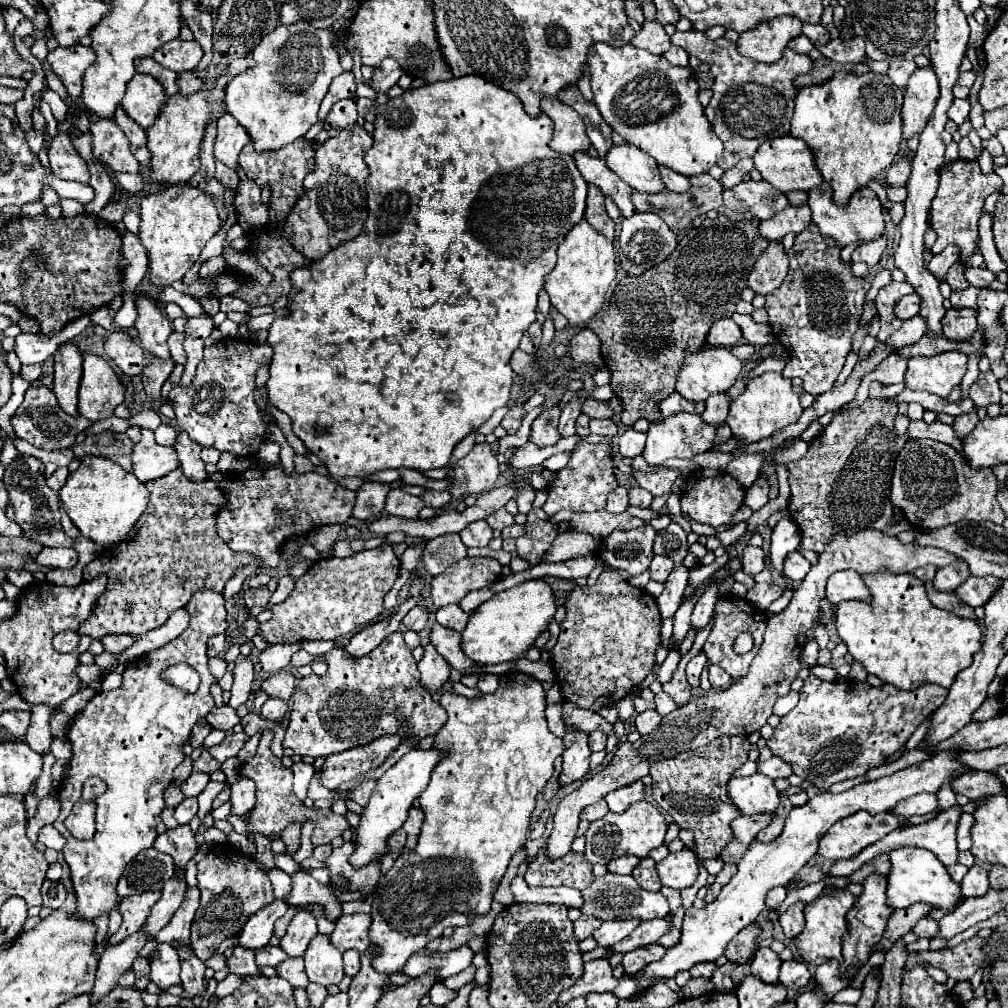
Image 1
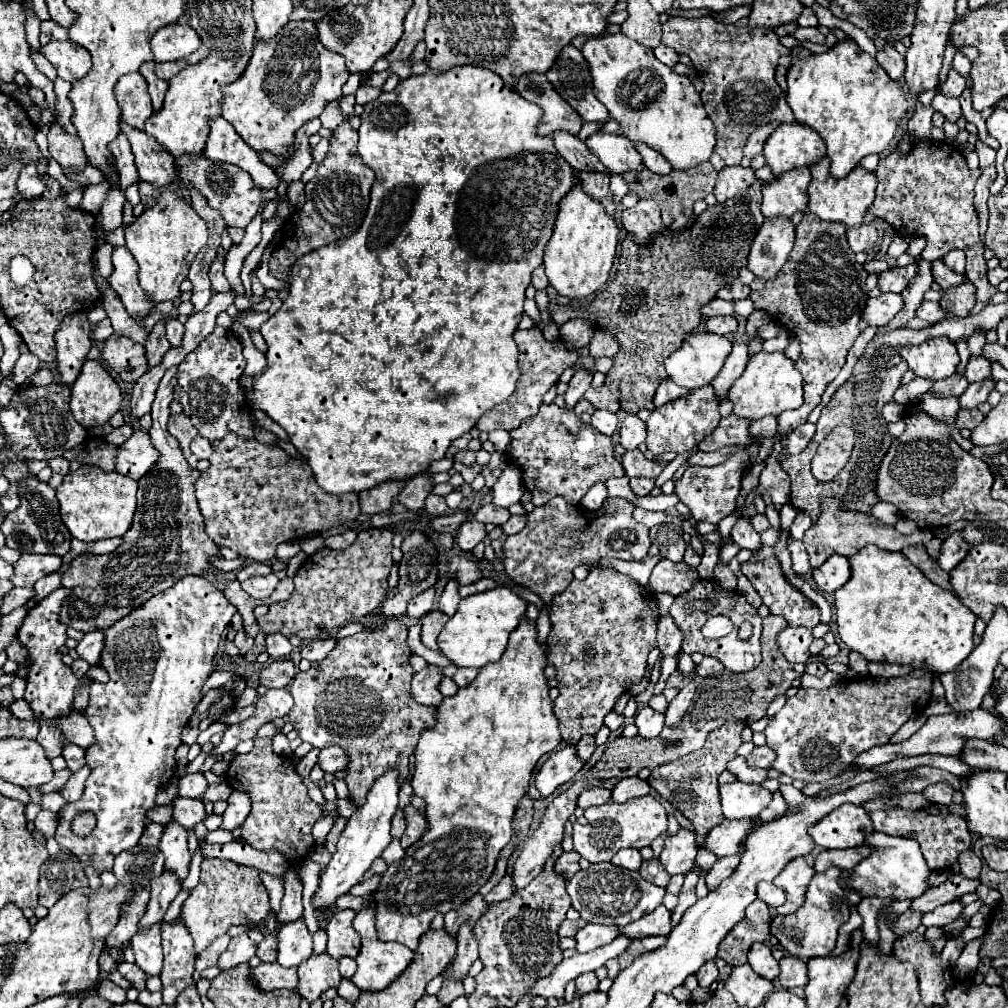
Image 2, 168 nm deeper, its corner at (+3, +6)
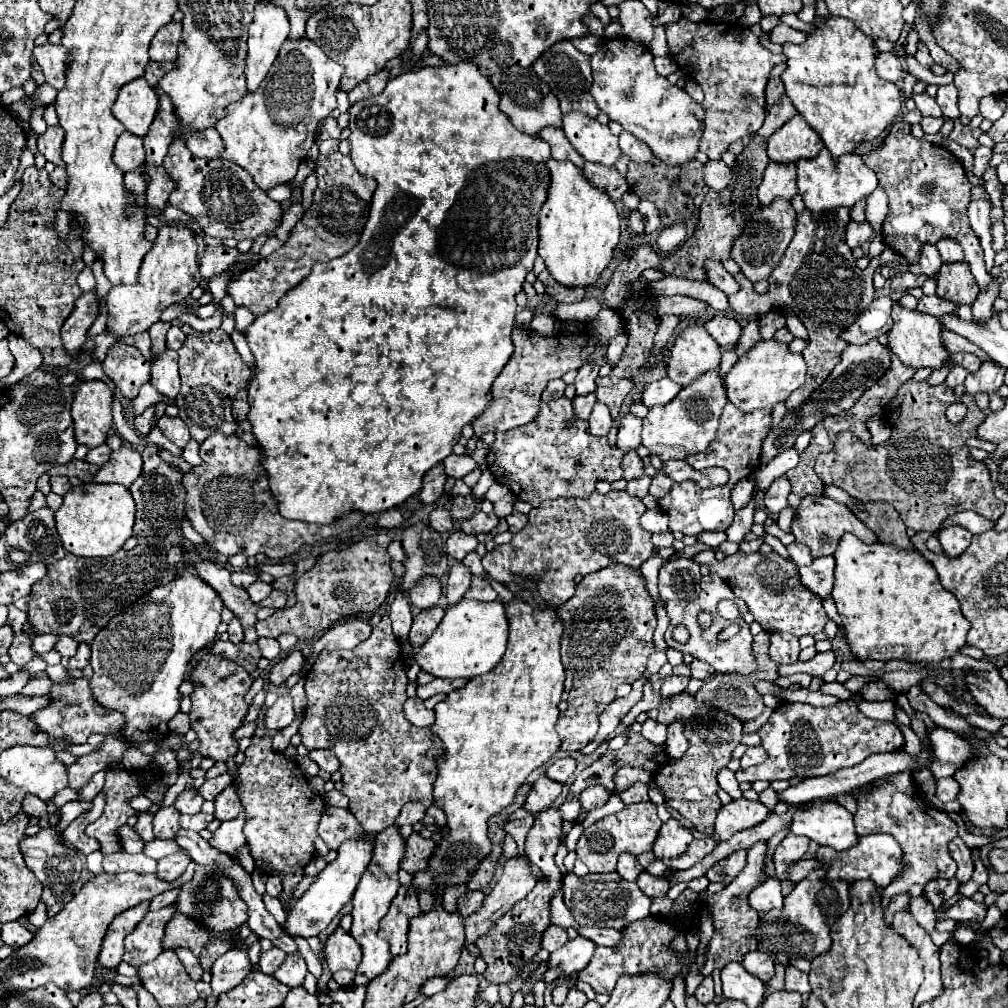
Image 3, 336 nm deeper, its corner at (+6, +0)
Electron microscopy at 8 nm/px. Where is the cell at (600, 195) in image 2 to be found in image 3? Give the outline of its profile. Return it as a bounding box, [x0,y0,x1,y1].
[584,162,628,200]

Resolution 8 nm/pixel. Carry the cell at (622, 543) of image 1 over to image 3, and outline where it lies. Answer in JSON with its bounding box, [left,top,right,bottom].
[482,490,654,608]

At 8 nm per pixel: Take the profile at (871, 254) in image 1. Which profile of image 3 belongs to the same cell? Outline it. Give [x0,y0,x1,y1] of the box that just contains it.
[846,220,874,248]

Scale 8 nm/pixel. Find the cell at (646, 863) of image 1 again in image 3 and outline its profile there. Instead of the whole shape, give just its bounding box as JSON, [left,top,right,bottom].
[638,872,670,898]

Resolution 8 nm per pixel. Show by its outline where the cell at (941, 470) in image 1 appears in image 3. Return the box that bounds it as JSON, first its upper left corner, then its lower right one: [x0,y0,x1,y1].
[816,380,1004,532]

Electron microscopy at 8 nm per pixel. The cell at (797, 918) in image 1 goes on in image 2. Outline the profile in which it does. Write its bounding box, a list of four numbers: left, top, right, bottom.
[773,858,815,914]

